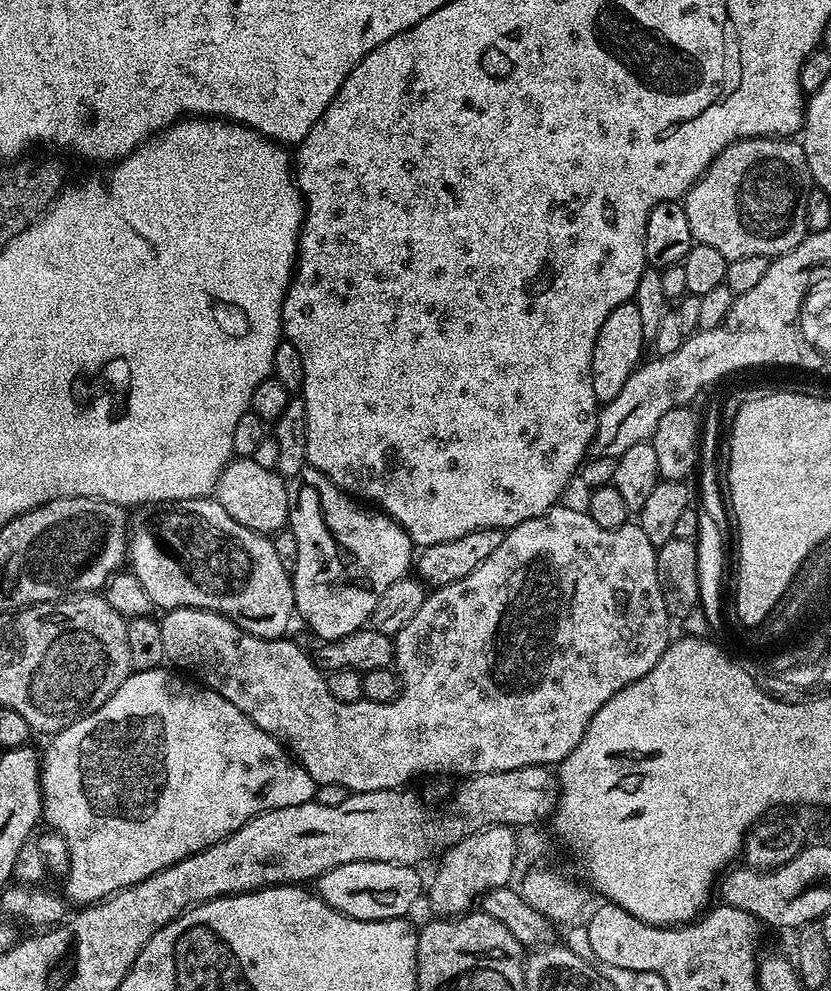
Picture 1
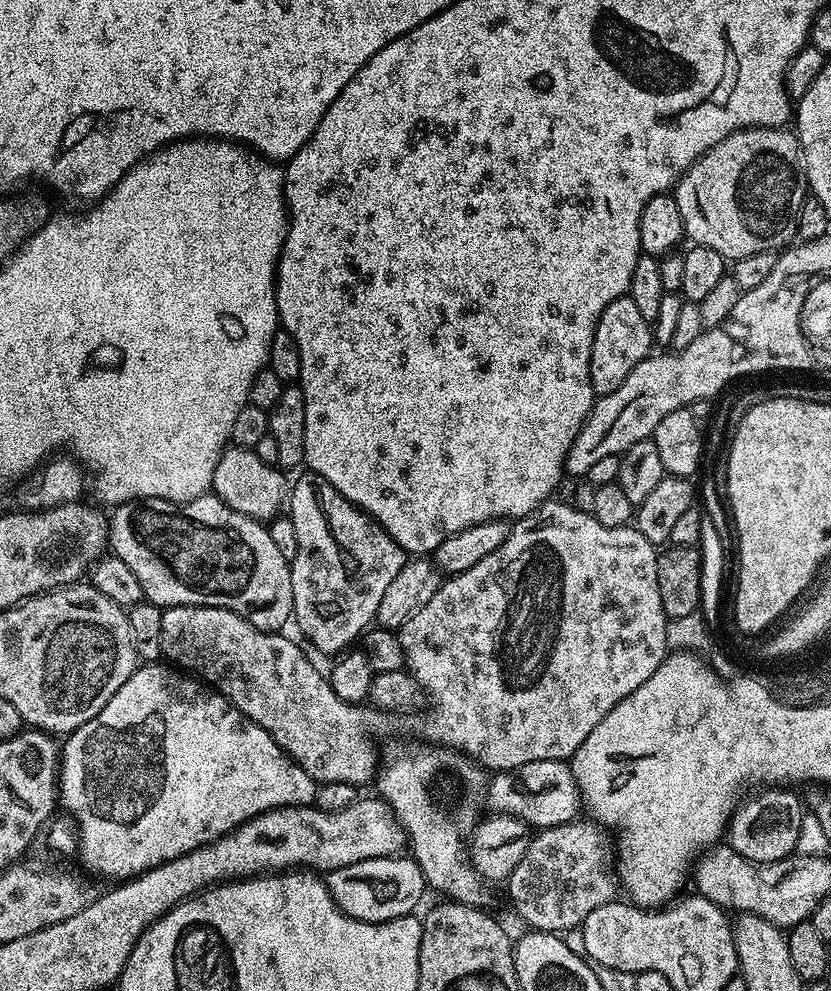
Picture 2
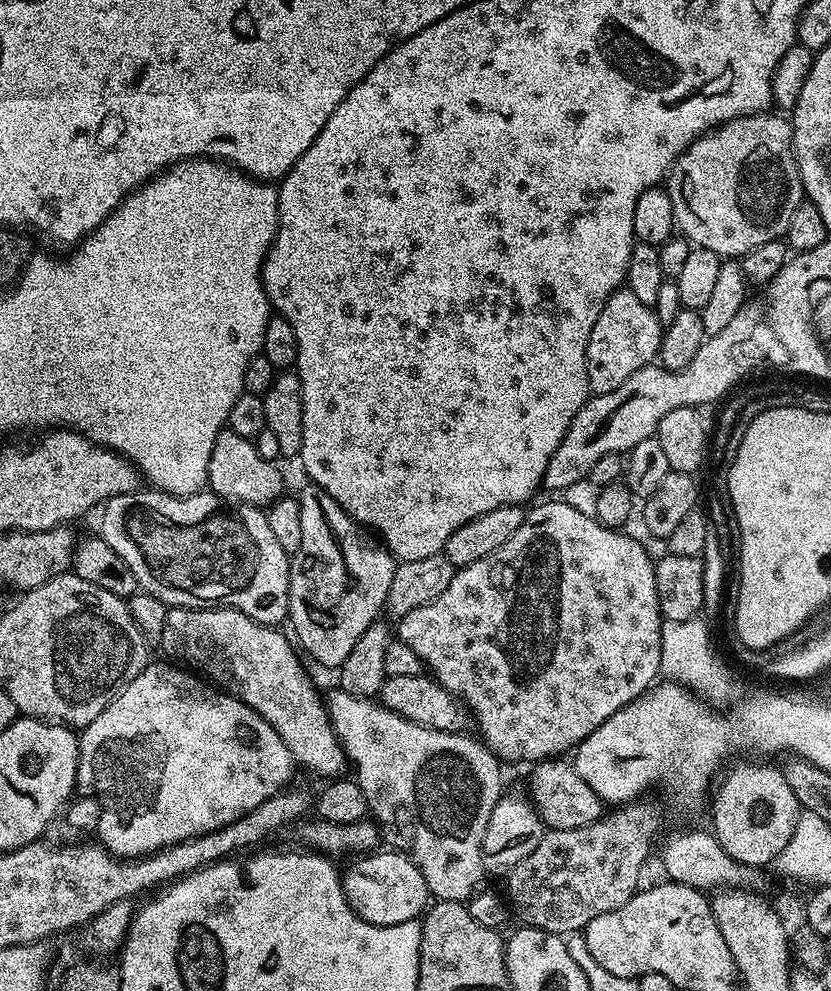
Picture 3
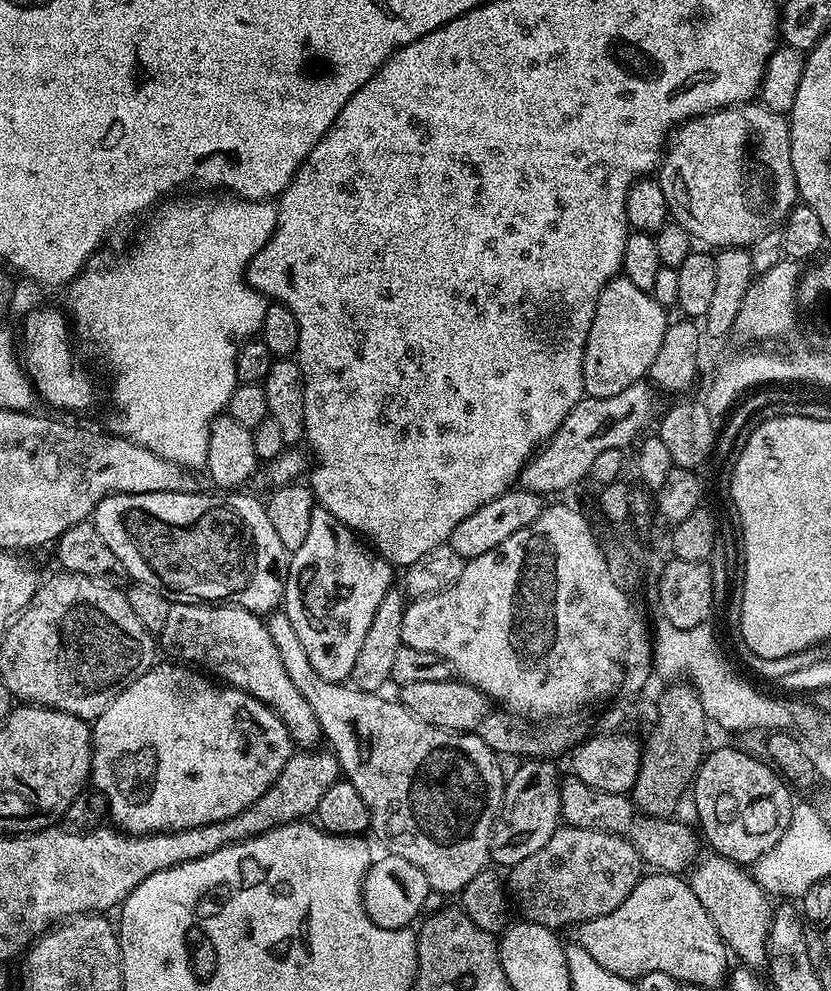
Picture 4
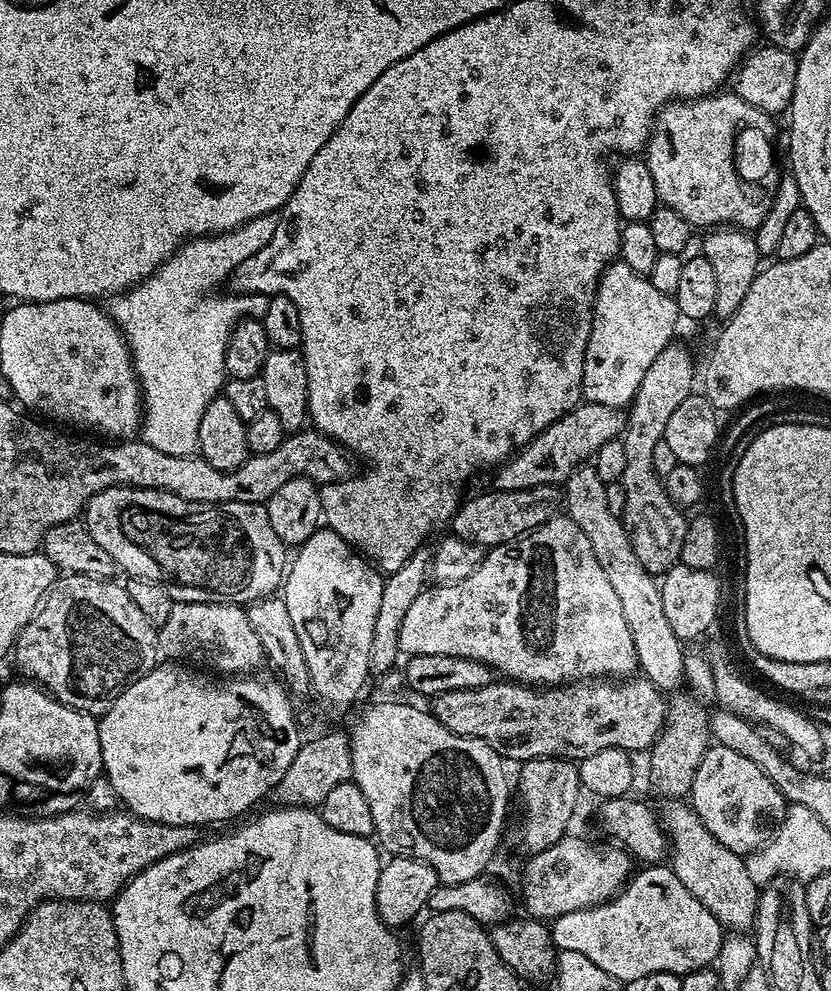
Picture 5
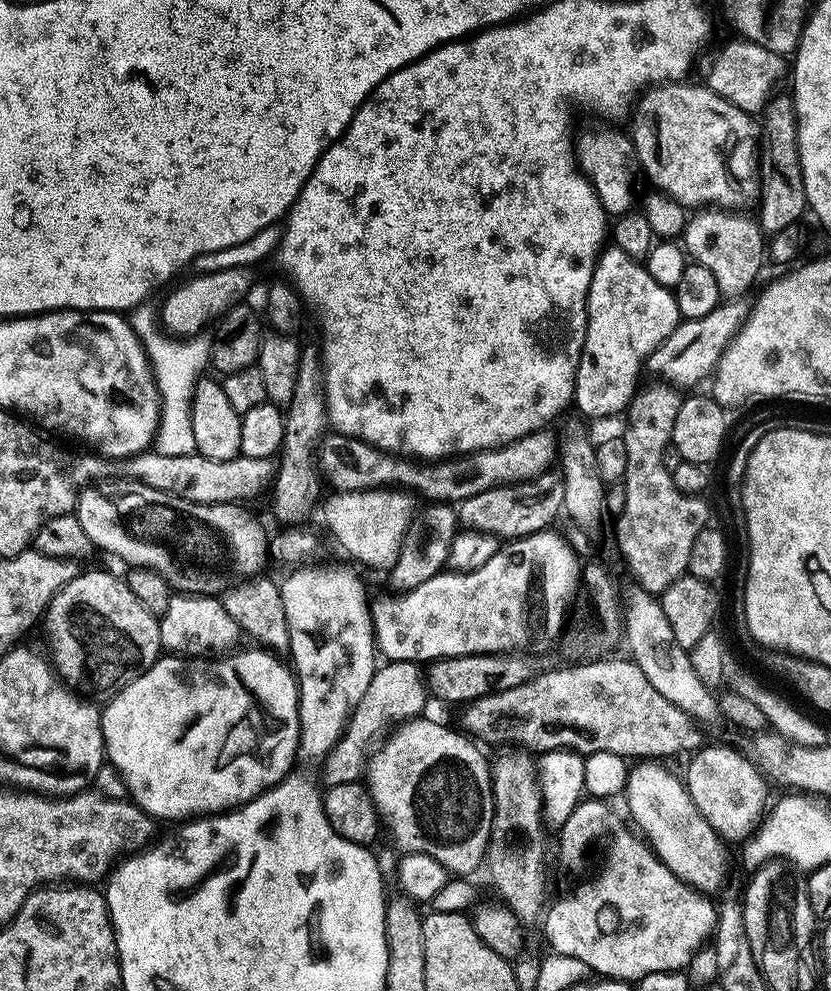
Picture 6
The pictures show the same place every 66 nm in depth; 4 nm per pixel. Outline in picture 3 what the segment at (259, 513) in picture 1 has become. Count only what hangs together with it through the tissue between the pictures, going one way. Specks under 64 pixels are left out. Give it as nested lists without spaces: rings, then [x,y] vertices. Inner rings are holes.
[[[225,430],[218,434],[214,450],[210,450],[207,487],[215,495],[222,496],[229,502],[264,508],[285,495],[284,476],[276,467],[273,461],[258,454],[253,441],[242,438],[242,434]]]

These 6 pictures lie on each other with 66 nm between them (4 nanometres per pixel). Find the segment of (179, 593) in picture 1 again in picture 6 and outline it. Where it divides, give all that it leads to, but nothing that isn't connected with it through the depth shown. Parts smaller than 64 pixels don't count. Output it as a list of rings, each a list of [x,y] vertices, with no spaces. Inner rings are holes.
[[[112,478],[107,482],[100,482],[95,486],[83,488],[80,492],[80,497],[76,500],[74,514],[78,518],[78,522],[82,522],[82,530],[86,530],[86,538],[90,538],[93,549],[100,551],[101,548],[104,552],[110,552],[112,555],[125,560],[125,565],[133,568],[149,568],[158,574],[162,574],[162,578],[166,578],[166,582],[172,585],[177,593],[216,596],[217,594],[223,594],[232,585],[239,584],[241,580],[251,580],[261,575],[263,568],[260,567],[266,562],[269,563],[270,560],[269,533],[264,533],[263,526],[244,508],[247,507],[241,506],[236,502],[232,504],[195,504],[194,502],[186,502],[174,494],[166,494],[162,490],[154,490],[145,484],[121,482],[119,479]]]

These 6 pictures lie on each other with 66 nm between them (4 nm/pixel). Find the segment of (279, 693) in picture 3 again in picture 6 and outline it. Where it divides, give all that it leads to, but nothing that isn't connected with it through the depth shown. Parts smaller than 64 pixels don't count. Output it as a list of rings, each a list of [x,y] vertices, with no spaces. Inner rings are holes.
[[[174,594],[170,598],[170,606],[166,606],[166,614],[162,614],[158,619],[161,649],[173,656],[200,658],[205,654],[212,654],[208,652],[228,654],[241,643],[239,640],[242,640],[238,622],[234,622],[234,618],[226,614],[223,603],[216,596]]]

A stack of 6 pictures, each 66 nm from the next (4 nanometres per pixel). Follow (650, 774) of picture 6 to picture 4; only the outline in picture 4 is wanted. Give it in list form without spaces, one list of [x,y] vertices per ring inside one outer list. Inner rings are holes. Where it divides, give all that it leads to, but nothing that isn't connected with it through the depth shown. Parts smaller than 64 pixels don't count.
[[[706,856],[690,872],[690,883],[698,902],[702,902],[706,914],[710,914],[729,953],[735,959],[736,956],[740,959],[737,961],[748,966],[767,965],[768,931],[772,929],[774,915],[773,901],[768,893],[760,889],[747,867],[735,864],[725,856]]]

